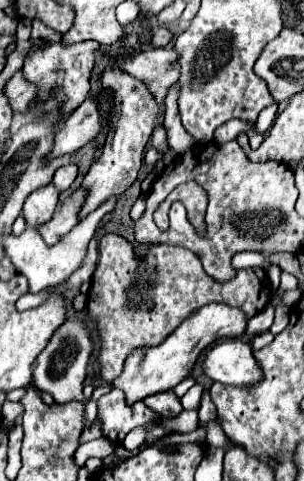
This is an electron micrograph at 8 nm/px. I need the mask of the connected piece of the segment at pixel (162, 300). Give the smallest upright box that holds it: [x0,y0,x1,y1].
[86,233,272,383]

